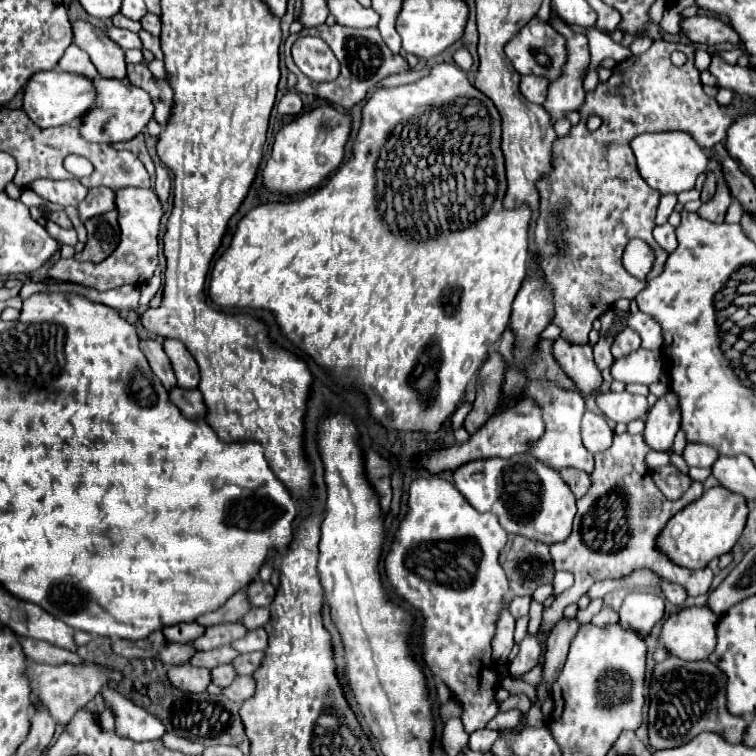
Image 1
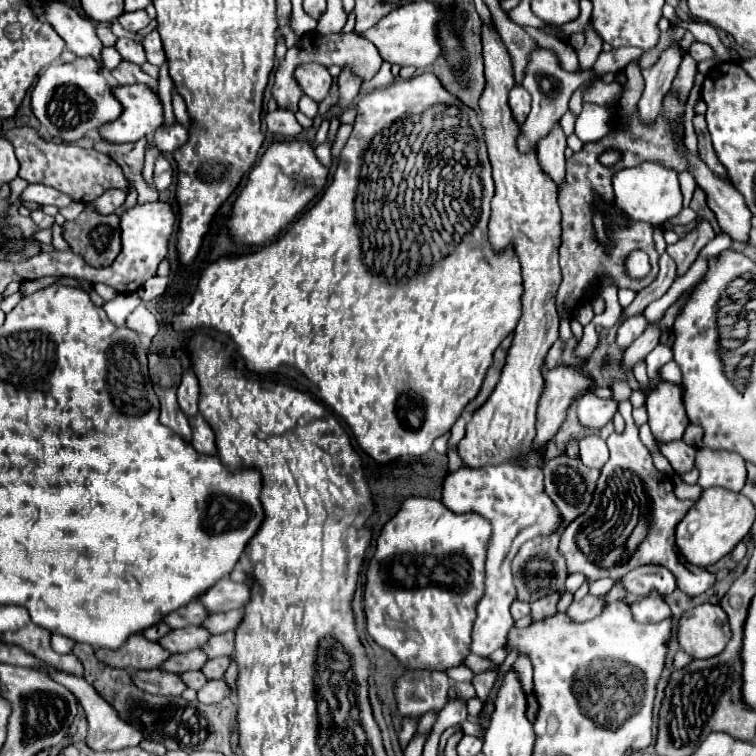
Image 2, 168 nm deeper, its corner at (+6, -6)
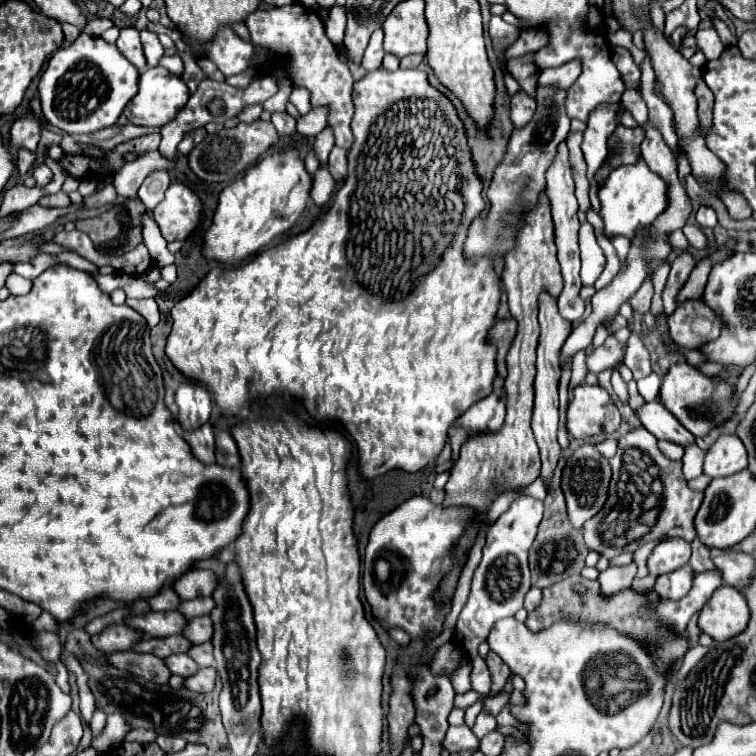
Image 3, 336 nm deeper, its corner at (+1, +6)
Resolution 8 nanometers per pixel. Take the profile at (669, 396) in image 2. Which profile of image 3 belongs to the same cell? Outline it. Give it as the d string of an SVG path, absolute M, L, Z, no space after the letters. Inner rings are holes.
M673 364L669 372L663 376L661 390L659 390L659 402L693 434L693 436L705 436L713 426L727 420L735 406L739 396L733 394L733 386L727 382L717 382L715 378L703 376L699 370L695 370L691 364Z

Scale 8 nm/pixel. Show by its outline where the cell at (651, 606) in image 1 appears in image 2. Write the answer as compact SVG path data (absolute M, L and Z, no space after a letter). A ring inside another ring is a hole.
M650 592L650 596L644 596L636 602L632 602L630 608L632 608L634 618L642 624L658 622L658 620L664 620L672 614L670 606L664 602L662 596L658 596L658 592Z

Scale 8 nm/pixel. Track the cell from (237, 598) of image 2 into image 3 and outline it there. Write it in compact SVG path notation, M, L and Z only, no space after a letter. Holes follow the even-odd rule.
M211 570L187 572L181 576L181 580L173 584L173 588L183 600L193 600L199 596L213 596L217 586L219 586L219 576Z

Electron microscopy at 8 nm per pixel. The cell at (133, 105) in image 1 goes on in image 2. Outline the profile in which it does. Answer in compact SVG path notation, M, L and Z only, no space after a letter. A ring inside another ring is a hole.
M130 84L114 88L114 96L124 106L118 120L104 124L100 136L108 142L124 144L146 138L162 126L162 102L156 90L144 84Z

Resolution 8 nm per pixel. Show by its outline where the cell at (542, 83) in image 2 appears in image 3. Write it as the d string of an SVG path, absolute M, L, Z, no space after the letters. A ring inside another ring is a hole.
M539 86L537 88L537 112L529 124L523 128L515 128L511 132L507 152L501 164L495 170L493 184L489 186L491 210L487 220L479 218L471 224L471 234L465 240L465 256L495 256L499 254L499 262L513 248L513 236L521 228L521 216L533 208L539 192L545 188L545 172L547 164L551 164L557 144L567 138L569 132L569 116L565 112L567 90L555 86Z

